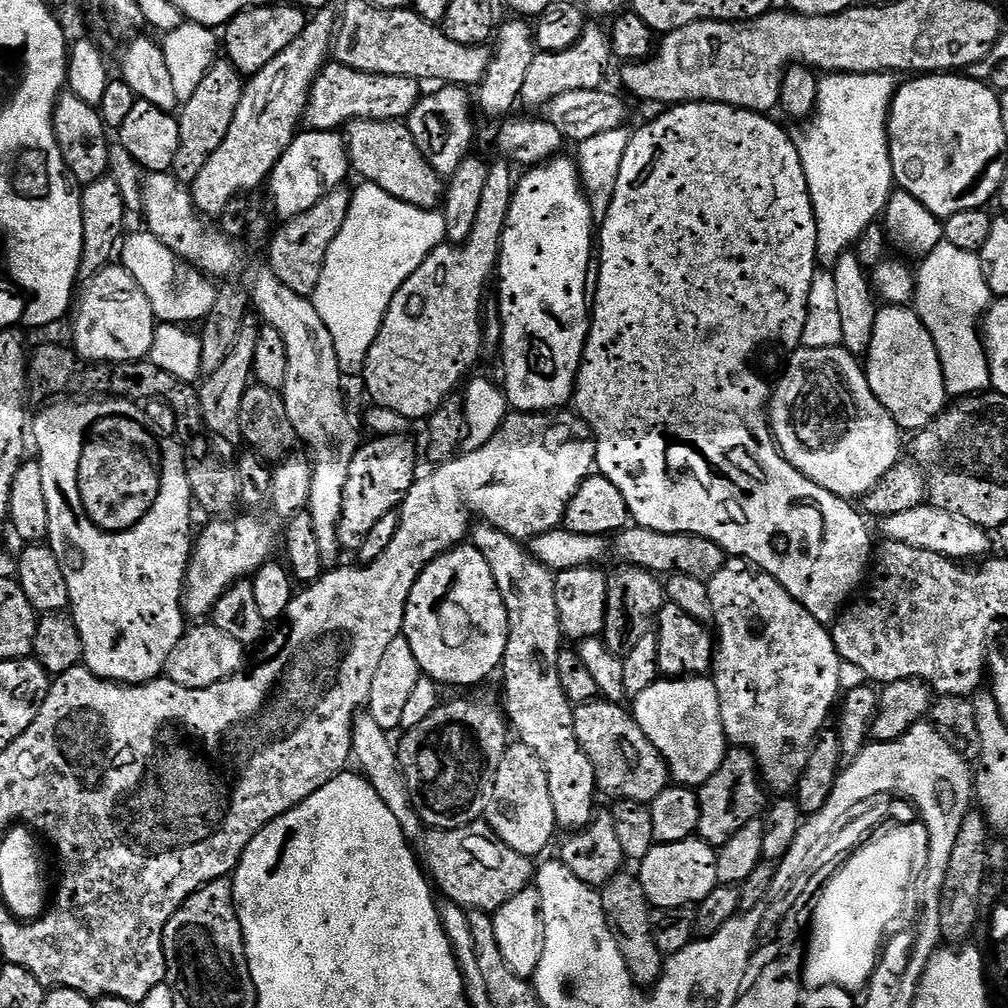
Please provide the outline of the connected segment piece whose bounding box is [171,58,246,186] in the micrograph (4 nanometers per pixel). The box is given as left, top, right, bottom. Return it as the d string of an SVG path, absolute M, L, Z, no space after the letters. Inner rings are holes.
M226 58L217 59L206 70L198 90L190 99L183 101L178 112L178 155L172 163L171 175L181 184L190 186L202 174L202 166L210 162L210 154L222 146L222 138L230 131L230 122L234 122L234 113L238 111L238 102L242 102L245 77Z

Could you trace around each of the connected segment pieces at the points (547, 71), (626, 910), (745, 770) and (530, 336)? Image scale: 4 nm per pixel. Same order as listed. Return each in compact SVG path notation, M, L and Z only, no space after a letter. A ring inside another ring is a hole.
M589 23L582 38L578 38L574 46L561 52L537 51L534 62L530 62L530 70L526 73L526 82L522 85L520 104L543 109L554 98L558 98L558 94L566 94L570 90L599 88L605 83L603 80L607 78L611 64L614 64L614 53L609 29Z
M621 870L610 882L599 889L602 910L606 914L606 922L614 934L614 942L618 942L618 950L622 950L622 958L626 958L626 966L633 980L640 986L652 986L664 971L665 957L654 946L654 934L650 930L650 905L646 898L646 890L642 890L639 875Z
M729 747L722 758L722 766L714 770L705 784L699 785L700 813L698 814L698 836L714 849L720 849L746 826L746 822L757 819L765 811L765 785L759 767L751 752L745 748Z
M557 158L543 166L525 171L519 177L516 193L512 196L512 205L508 221L504 227L504 237L500 243L500 259L498 261L498 280L500 276L500 315L504 322L504 339L502 341L502 357L504 356L504 384L508 403L517 412L554 412L565 407L564 404L573 399L576 391L576 376L580 373L580 363L584 357L584 347L588 341L588 325L590 323L590 272L588 267L594 264L594 221L588 205L588 197L580 182L580 169L577 161Z

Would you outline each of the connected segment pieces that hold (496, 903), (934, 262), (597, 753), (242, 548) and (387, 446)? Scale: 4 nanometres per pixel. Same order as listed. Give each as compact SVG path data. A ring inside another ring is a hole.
M483 819L457 828L425 831L422 848L428 851L426 872L431 883L439 891L440 888L444 891L443 899L453 900L465 910L494 914L534 880L533 857L510 850L510 846L506 846Z
M943 242L923 257L921 264L924 265L916 272L914 311L926 326L928 333L934 338L934 346L938 350L938 358L944 375L944 388L952 398L977 395L985 391L992 382L988 353L984 351L982 332L978 325L994 299L990 286L982 274L980 257L975 252L958 250L958 246Z
M597 698L588 704L581 704L574 711L574 734L590 758L596 775L596 787L601 793L612 796L613 801L633 800L651 805L662 790L670 786L668 764L662 754L646 738L642 726L627 707L612 704L609 700Z
M244 514L244 515L248 515L248 516L237 515L235 518L216 518L216 519L213 519L211 522L208 522L212 524L206 525L205 528L201 530L201 532L199 529L198 535L195 537L195 540L194 540L192 555L188 562L188 575L184 577L184 591L182 593L182 607L185 613L187 613L189 617L192 617L192 616L200 616L196 618L207 617L209 613L211 613L213 606L215 606L216 603L218 602L218 598L222 598L222 594L227 590L227 588L230 587L231 584L235 584L236 581L238 580L251 577L254 573L256 573L256 571L259 570L259 568L263 566L263 564L269 563L269 561L273 559L272 551L274 551L275 548L276 550L278 548L277 529L275 532L275 530L272 529L271 526L268 525L266 521L259 520L259 518L256 517L259 515L256 515L256 514Z
M407 435L376 436L369 444L361 443L354 454L354 462L350 462L350 478L346 478L346 490L342 490L342 514L338 522L338 542L345 553L359 553L362 542L366 542L366 534L385 514L397 511L404 503L410 486L416 481L416 444L407 440Z

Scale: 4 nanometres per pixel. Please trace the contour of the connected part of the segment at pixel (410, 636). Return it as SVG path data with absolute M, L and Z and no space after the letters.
M465 542L459 546L453 546L439 556L433 564L427 564L424 572L416 579L414 590L410 590L408 605L404 611L404 630L402 635L410 642L410 650L414 650L414 658L418 658L418 666L421 673L436 681L437 685L444 684L480 684L492 671L499 669L504 662L506 654L506 642L508 641L508 611L502 602L502 594L494 582L494 574L490 574L490 566L486 566L486 558L471 543Z

